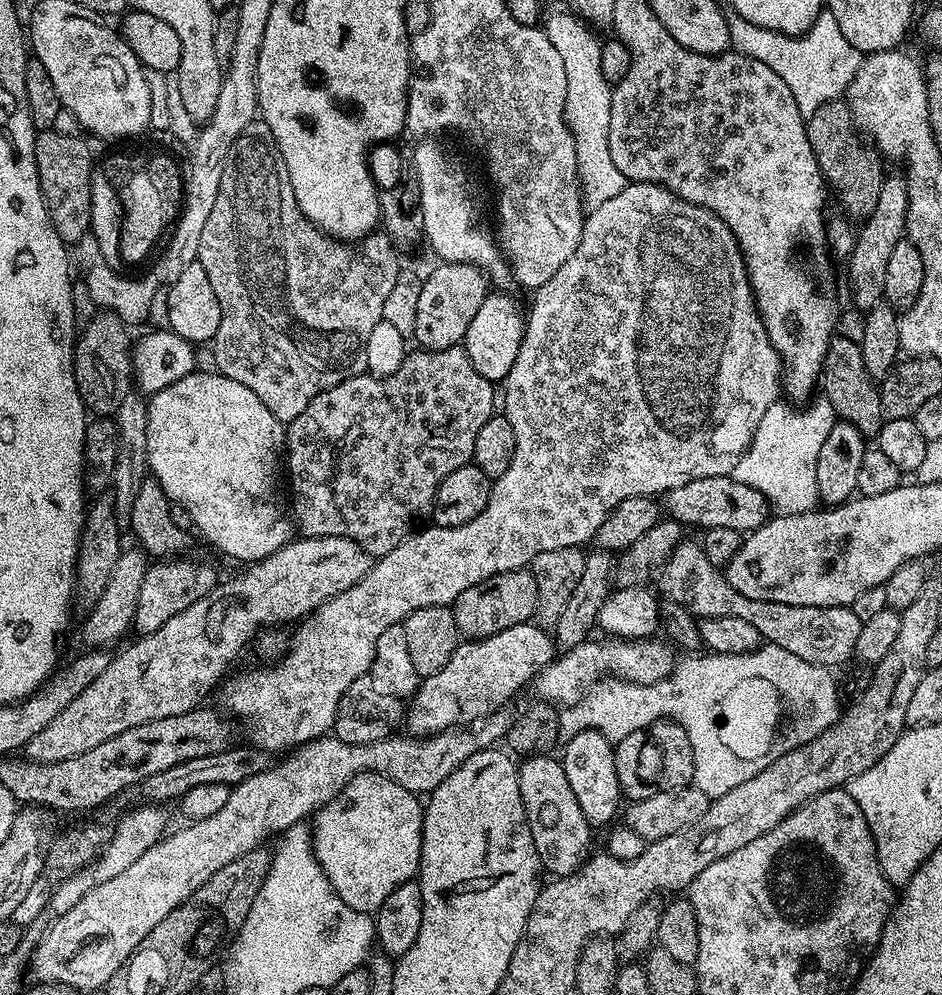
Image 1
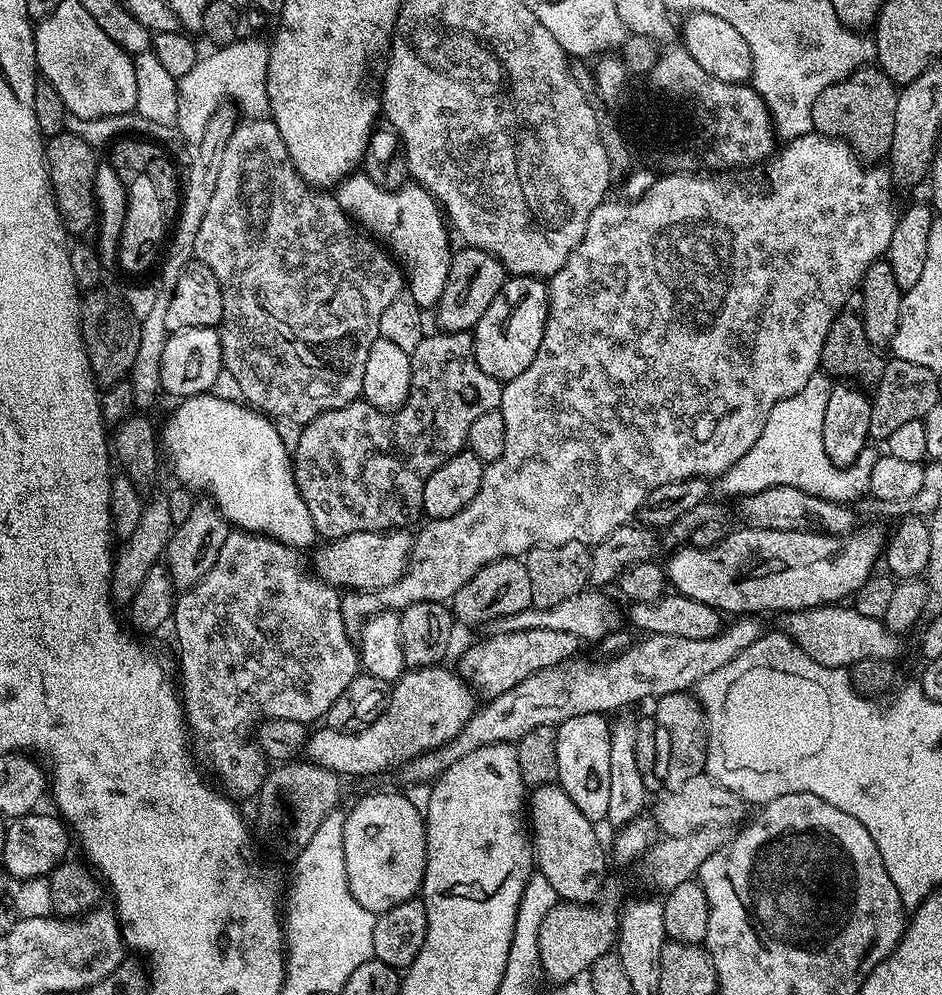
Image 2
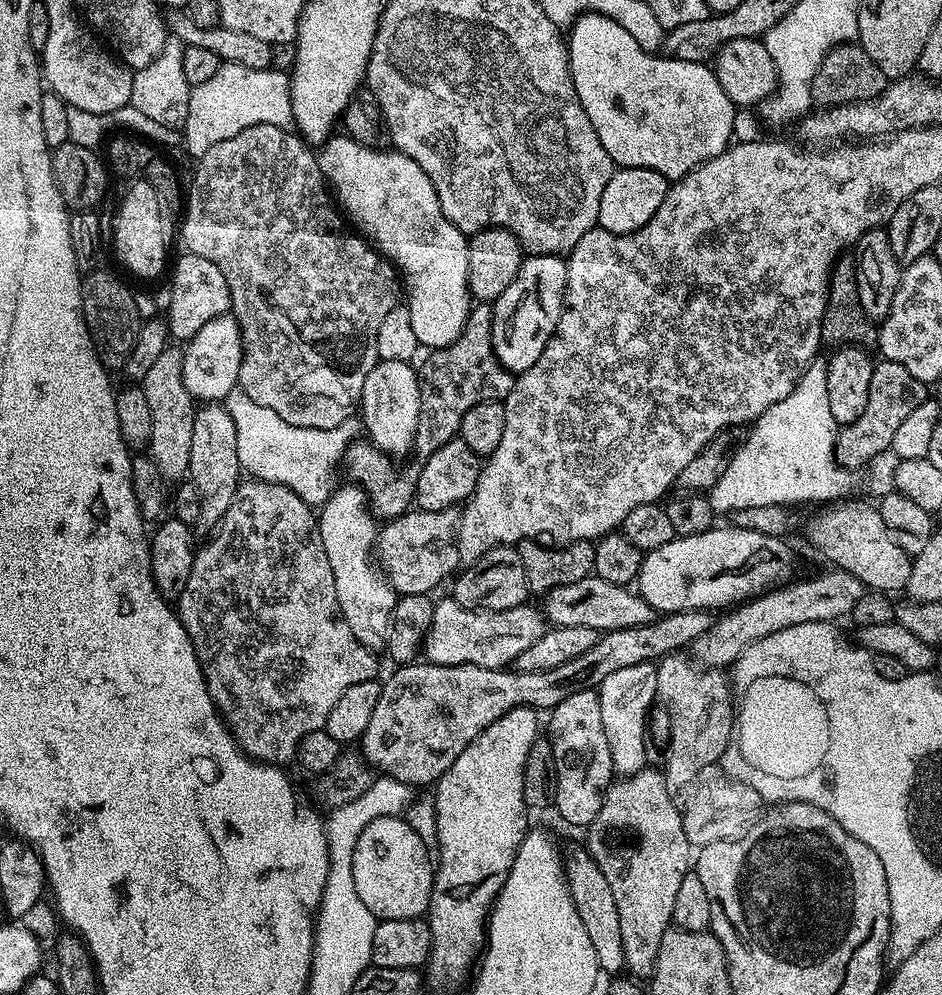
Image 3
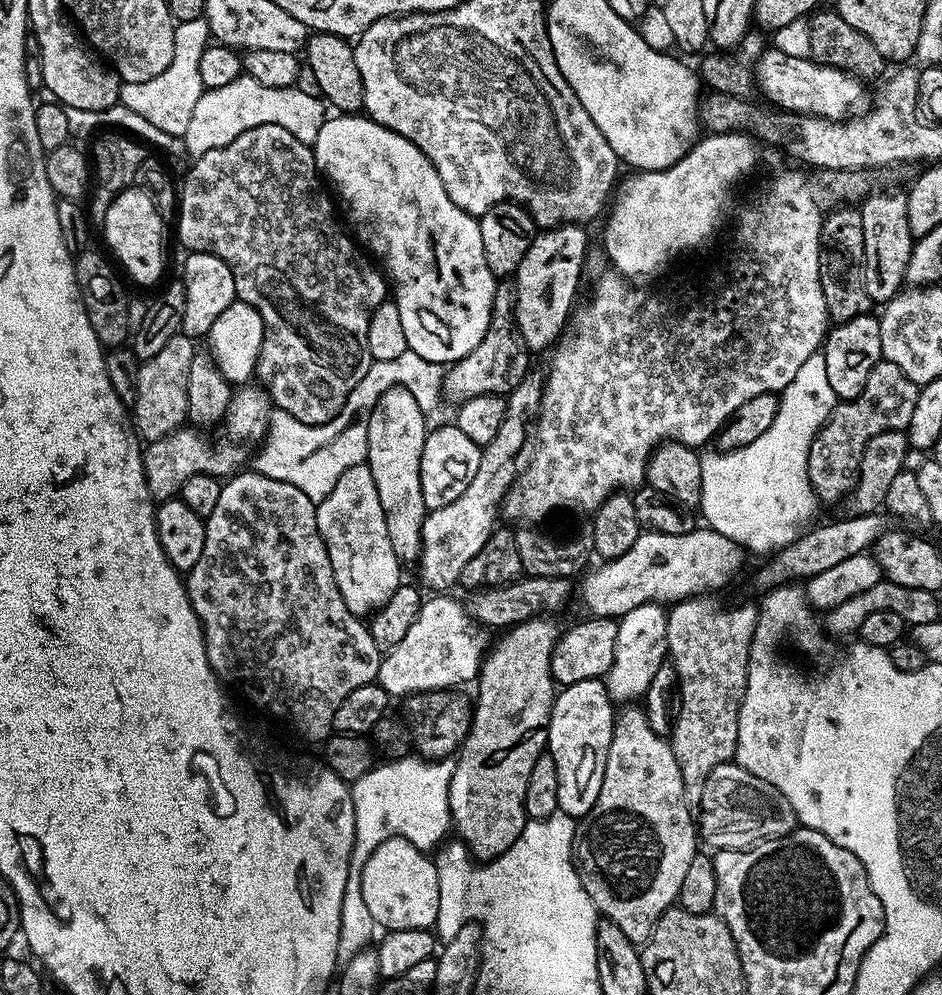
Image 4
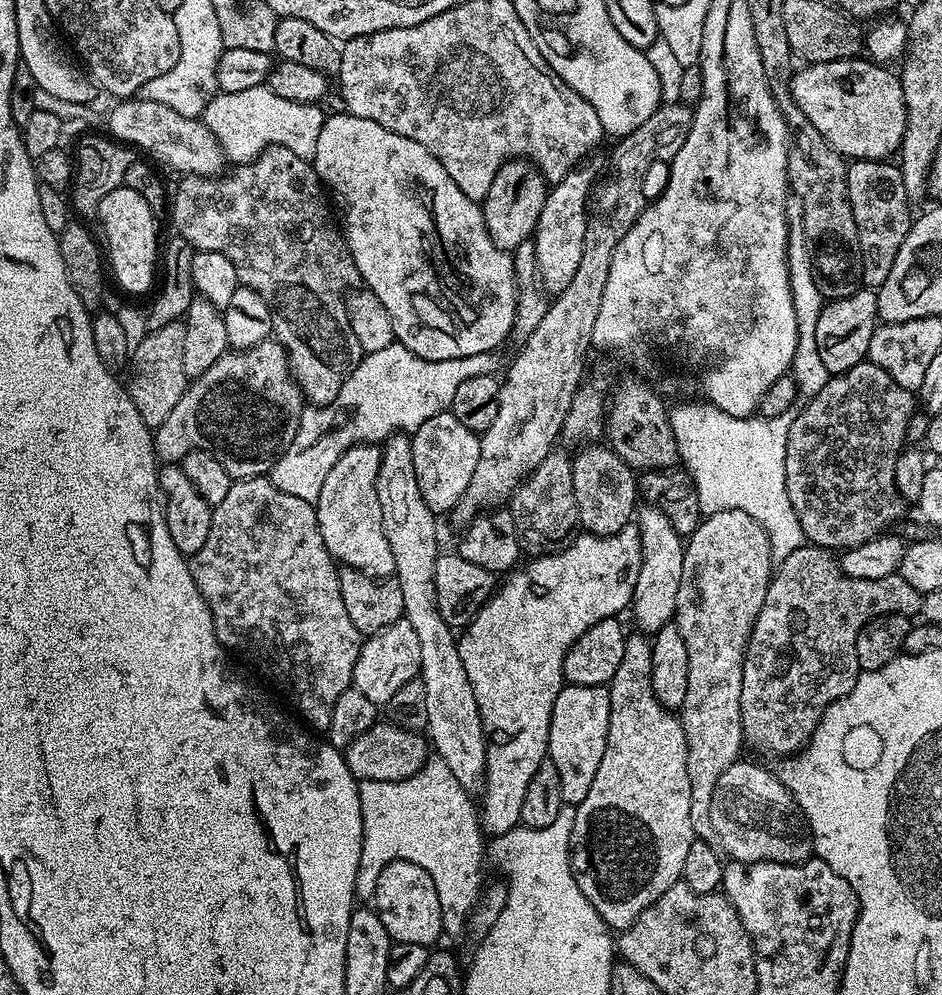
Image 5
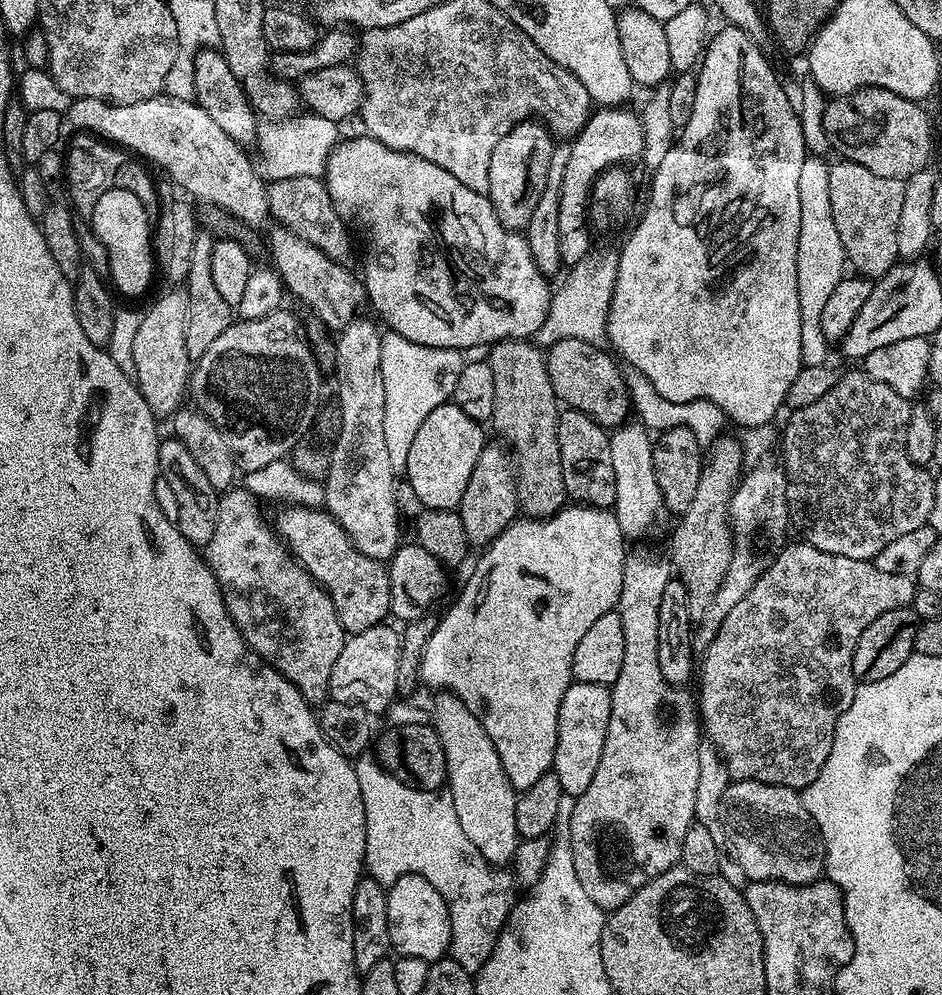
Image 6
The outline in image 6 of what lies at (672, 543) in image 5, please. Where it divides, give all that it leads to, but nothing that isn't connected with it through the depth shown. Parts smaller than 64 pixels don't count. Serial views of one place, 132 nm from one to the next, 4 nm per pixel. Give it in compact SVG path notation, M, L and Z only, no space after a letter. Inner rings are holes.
M625 422L609 435L610 458L614 461L616 482L616 502L614 511L618 526L625 537L640 536L656 519L664 508L664 499L658 490L658 478L654 478L653 437L649 429L639 422Z

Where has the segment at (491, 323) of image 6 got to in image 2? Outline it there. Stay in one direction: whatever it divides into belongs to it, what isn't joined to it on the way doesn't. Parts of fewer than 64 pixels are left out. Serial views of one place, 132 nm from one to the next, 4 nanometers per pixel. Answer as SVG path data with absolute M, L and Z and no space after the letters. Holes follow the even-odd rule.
M353 174L340 181L334 195L342 211L348 213L365 233L391 249L395 259L402 262L406 290L420 309L435 309L450 274L454 251L454 245L448 241L449 225L436 199L415 182L403 184L401 188L383 188L363 174Z

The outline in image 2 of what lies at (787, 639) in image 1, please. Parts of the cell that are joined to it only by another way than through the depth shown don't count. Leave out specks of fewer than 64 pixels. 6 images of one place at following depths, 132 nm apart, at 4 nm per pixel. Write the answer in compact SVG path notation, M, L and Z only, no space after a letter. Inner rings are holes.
M826 604L823 608L803 608L800 612L789 612L783 617L782 631L814 662L818 662L827 668L852 667L854 662L862 662L862 658L886 658L896 662L900 656L901 633L892 632L884 625L883 620L878 618L866 618L866 614L858 614L851 606L841 606L840 604Z

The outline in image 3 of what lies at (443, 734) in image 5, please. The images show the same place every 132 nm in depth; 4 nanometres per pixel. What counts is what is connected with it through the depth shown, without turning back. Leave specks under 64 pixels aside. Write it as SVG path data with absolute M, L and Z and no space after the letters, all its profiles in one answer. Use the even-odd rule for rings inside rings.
M380 360L370 374L366 374L366 386L358 405L358 416L362 421L367 439L378 450L393 458L401 458L413 451L416 443L416 427L420 413L420 378L417 369L409 362Z

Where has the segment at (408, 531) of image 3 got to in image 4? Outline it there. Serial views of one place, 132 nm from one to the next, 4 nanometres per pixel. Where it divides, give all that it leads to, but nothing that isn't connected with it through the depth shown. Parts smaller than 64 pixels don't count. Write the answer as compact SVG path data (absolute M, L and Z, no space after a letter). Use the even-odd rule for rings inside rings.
M529 371L527 376L514 386L506 399L506 418L502 418L502 426L498 426L498 434L489 444L483 445L480 450L478 471L470 486L462 490L462 495L454 498L447 506L433 508L427 513L422 522L422 546L420 547L420 576L424 579L423 587L436 594L444 594L452 587L460 584L462 570L466 570L466 562L486 546L492 533L498 527L498 517L502 512L502 505L506 494L511 490L512 483L518 475L516 459L524 448L524 439L529 439L530 425L535 421L540 410L540 399L544 393L544 376Z

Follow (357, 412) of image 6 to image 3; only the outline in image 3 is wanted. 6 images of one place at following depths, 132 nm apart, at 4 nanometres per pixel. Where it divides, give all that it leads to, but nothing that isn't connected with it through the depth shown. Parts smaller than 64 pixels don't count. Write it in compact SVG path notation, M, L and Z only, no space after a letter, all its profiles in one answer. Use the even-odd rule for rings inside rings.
M344 482L319 509L318 523L322 546L326 546L326 558L330 558L330 570L334 570L334 590L338 594L340 613L344 616L346 626L354 630L354 638L358 638L362 646L373 650L383 649L388 642L398 594L374 559L378 524L368 507L368 495L357 485Z

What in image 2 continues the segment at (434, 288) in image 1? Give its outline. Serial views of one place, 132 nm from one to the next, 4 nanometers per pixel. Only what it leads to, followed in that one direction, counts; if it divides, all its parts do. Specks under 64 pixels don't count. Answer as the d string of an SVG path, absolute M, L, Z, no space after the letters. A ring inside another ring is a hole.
M467 246L453 251L450 262L450 274L446 278L446 286L442 290L442 298L437 302L434 315L441 329L446 332L472 332L478 318L486 314L486 306L494 302L498 290L502 290L506 279L504 266L498 258L494 258L486 250Z

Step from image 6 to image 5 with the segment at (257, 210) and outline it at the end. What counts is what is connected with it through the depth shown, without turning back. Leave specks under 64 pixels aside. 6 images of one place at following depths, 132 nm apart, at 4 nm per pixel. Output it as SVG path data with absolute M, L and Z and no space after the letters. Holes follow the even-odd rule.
M124 98L112 108L108 116L107 131L115 139L131 146L141 148L153 161L161 160L169 164L179 174L189 176L219 176L225 171L226 159L220 149L218 138L210 134L203 119L183 117L178 111L159 102L146 101L141 98Z

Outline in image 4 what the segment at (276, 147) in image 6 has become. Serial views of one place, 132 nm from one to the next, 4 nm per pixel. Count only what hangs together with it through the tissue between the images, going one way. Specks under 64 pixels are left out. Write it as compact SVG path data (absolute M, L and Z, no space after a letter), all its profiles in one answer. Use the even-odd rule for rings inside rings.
M243 74L226 86L218 86L205 90L190 117L183 139L183 151L195 158L206 154L211 148L221 148L238 134L250 130L254 126L282 126L282 130L290 130L298 142L311 146L318 138L318 130L322 130L326 119L326 104L319 95L311 96L303 92L300 86L290 88L271 88L254 82L254 78Z

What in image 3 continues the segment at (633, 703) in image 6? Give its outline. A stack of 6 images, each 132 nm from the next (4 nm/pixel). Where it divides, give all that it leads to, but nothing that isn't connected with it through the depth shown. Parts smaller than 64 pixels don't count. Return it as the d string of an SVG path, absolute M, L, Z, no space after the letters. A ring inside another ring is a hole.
M645 766L632 776L613 779L604 796L602 810L598 810L594 822L587 825L587 832L586 847L590 858L594 858L598 870L602 870L606 883L614 893L614 906L618 906L625 969L636 978L651 977L658 958L658 946L662 946L662 934L672 924L678 886L684 875L690 871L690 861L694 856L693 845L686 838L682 810L674 806L666 790L663 771Z

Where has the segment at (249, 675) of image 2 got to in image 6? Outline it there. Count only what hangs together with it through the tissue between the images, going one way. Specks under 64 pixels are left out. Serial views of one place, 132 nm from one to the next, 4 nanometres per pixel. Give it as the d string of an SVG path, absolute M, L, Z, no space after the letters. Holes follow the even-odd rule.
M233 486L223 493L214 538L210 538L202 555L214 578L218 578L226 610L248 647L259 654L264 663L286 677L309 704L319 706L329 699L330 670L334 670L334 662L338 662L338 654L342 654L346 633L327 590L292 557L275 527L264 521L260 506L261 501L243 486Z

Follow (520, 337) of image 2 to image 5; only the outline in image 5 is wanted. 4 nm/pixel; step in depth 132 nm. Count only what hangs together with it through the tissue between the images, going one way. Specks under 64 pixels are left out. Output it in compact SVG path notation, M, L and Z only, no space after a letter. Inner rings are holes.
M589 162L572 168L566 178L555 181L548 189L548 197L542 206L542 214L536 223L534 250L538 254L538 270L544 291L558 294L570 286L582 258L582 246L586 242L588 225L588 195L596 180L596 168Z

